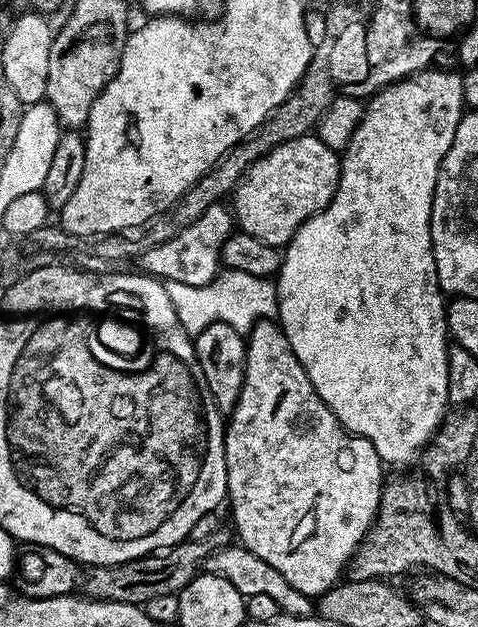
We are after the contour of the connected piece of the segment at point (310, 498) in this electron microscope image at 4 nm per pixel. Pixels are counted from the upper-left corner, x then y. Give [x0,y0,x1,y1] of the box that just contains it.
[224,320,384,598]

